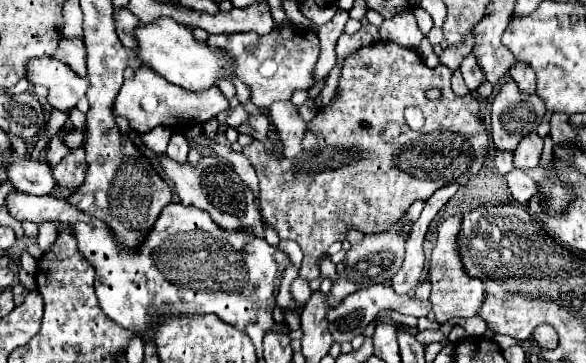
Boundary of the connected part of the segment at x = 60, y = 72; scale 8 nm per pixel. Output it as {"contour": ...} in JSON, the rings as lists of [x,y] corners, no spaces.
{"contour":[[[50,57],[32,59],[28,63],[28,79],[34,85],[48,87],[48,103],[64,113],[70,113],[88,89],[88,79],[78,77],[68,65]]]}

